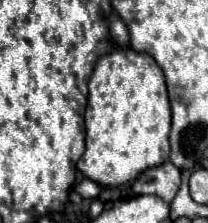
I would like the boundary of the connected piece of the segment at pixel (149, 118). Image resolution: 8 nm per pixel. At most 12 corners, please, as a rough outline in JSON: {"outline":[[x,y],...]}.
{"outline":[[99,58],[77,170],[121,186],[169,160],[163,70]]}

